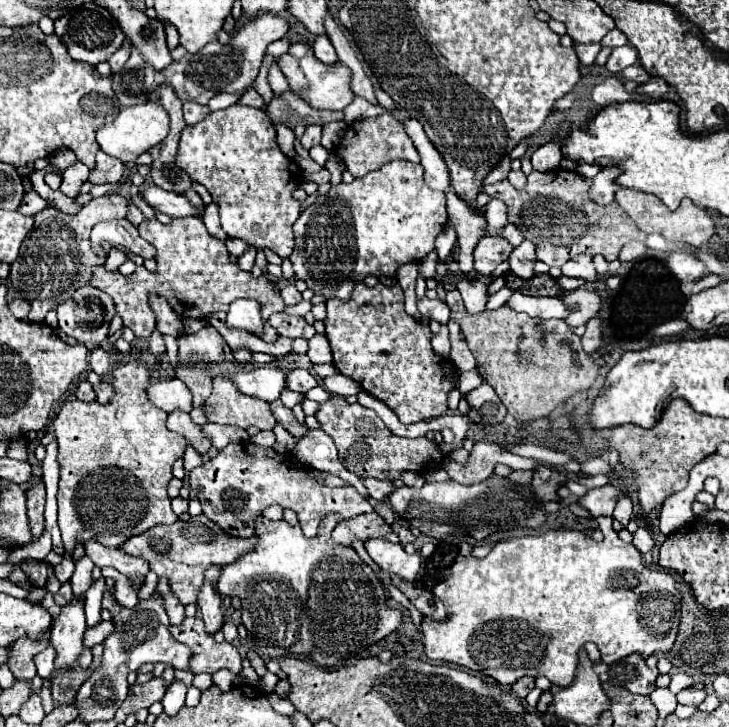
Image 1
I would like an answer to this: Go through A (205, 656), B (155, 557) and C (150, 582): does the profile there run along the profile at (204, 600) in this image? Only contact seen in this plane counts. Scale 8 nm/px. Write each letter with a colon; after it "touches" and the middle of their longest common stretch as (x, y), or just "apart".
A: touches (204, 627)
B: touches (203, 580)
C: apart

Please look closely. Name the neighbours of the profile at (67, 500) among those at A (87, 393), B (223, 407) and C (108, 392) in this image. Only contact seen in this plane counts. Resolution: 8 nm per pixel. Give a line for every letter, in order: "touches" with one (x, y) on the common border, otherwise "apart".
A: touches (84, 401)
B: apart
C: touches (112, 397)

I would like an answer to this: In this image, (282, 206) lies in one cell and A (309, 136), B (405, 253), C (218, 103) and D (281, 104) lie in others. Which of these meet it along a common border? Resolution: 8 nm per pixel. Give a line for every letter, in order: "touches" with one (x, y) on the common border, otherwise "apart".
A: apart
B: touches (293, 234)
C: touches (224, 107)
D: touches (268, 119)

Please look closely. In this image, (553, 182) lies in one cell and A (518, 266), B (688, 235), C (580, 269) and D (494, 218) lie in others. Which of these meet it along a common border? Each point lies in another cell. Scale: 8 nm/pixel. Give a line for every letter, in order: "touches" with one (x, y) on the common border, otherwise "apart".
A: touches (533, 245)
B: touches (630, 217)
C: touches (576, 255)
D: touches (505, 205)

